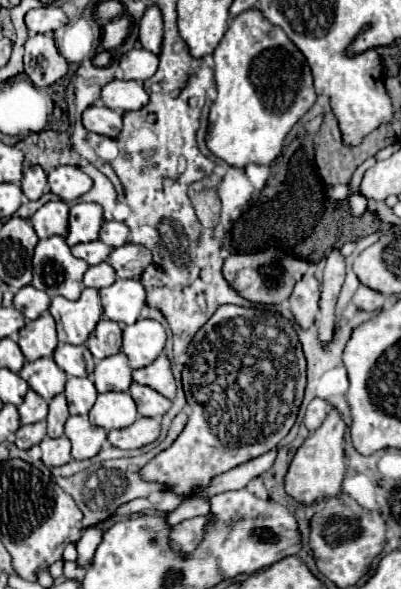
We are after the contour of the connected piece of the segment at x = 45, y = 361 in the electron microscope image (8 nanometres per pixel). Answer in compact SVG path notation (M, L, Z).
M43 357L37 361L27 361L23 369L19 371L25 381L29 381L29 387L39 393L45 401L53 399L55 395L63 393L67 375L59 365L53 361L53 357Z

